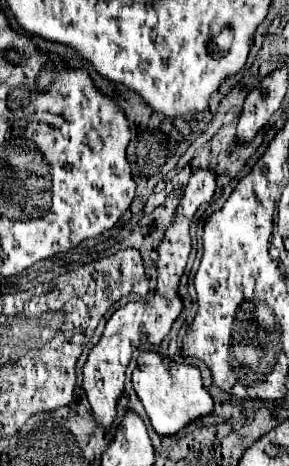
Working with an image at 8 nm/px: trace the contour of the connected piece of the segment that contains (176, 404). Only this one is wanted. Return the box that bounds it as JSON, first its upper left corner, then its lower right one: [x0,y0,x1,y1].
[132,352,212,434]

